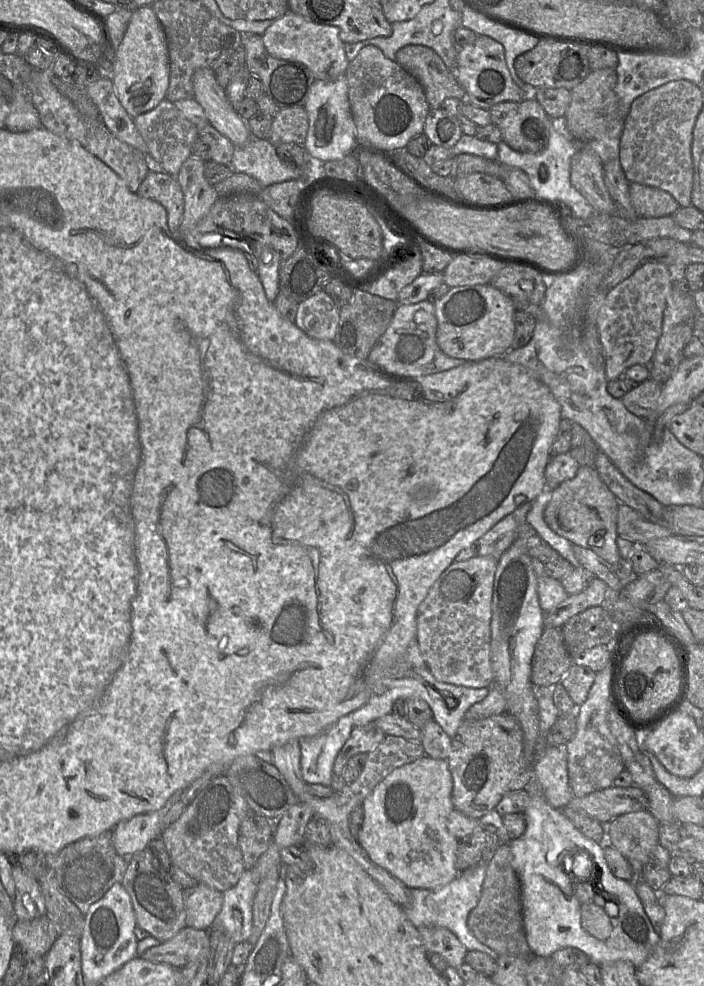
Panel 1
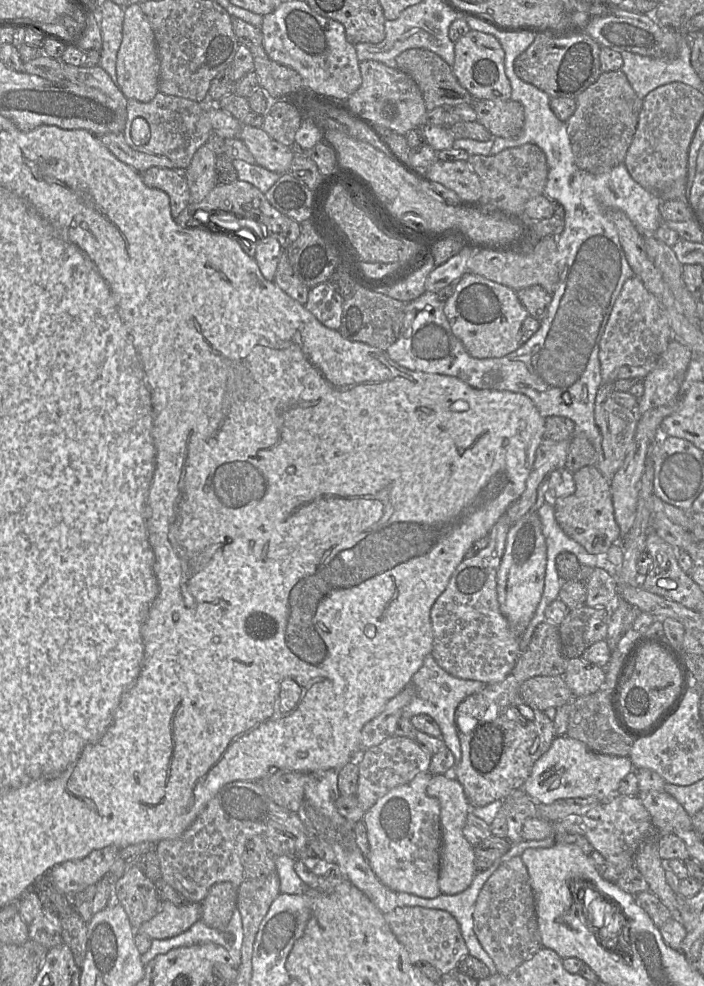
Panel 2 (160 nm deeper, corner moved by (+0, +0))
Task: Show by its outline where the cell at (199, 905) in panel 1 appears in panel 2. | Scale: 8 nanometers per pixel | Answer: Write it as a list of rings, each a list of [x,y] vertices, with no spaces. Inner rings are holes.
[[[164,901],[157,914],[135,931],[151,939],[168,939],[187,931],[201,919],[201,914],[201,903],[175,905],[170,901]]]

